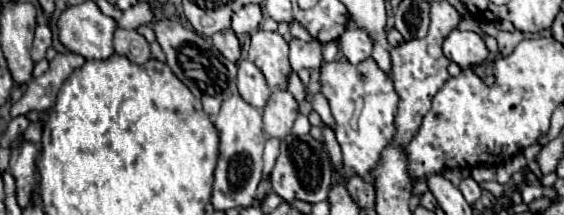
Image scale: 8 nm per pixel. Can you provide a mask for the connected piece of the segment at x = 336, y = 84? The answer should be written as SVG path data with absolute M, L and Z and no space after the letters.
M366 58L358 66L348 60L328 62L322 66L322 92L328 98L332 118L336 122L334 134L342 148L344 172L348 178L360 176L372 184L372 172L382 158L382 150L394 140L394 116L398 110L398 94L394 90L392 78L380 70L380 66Z

